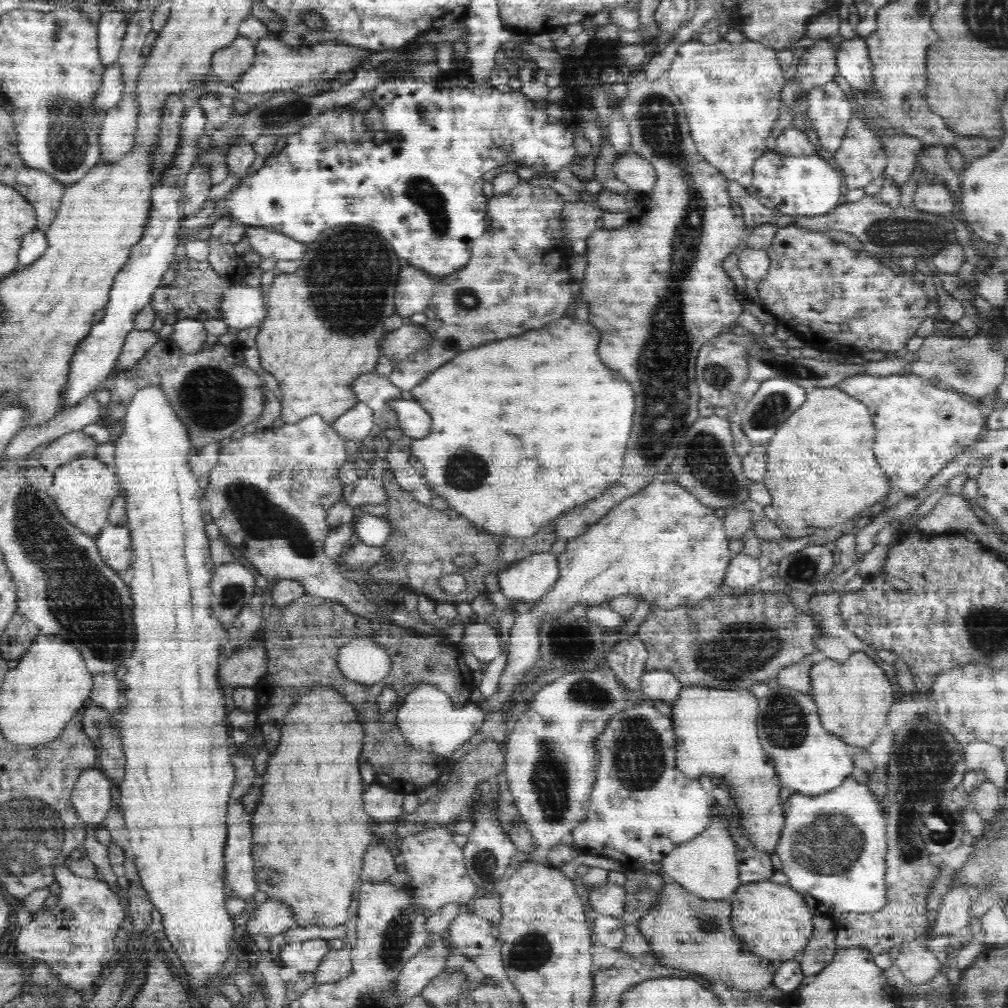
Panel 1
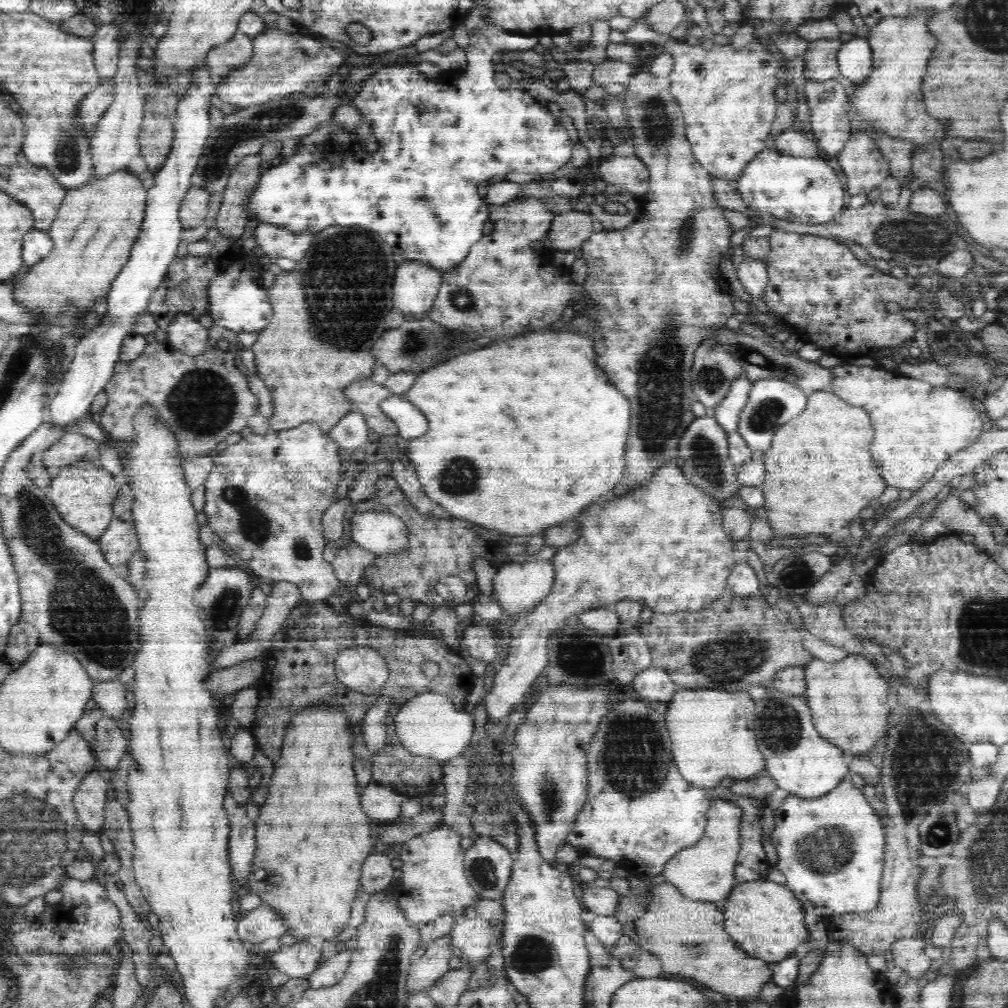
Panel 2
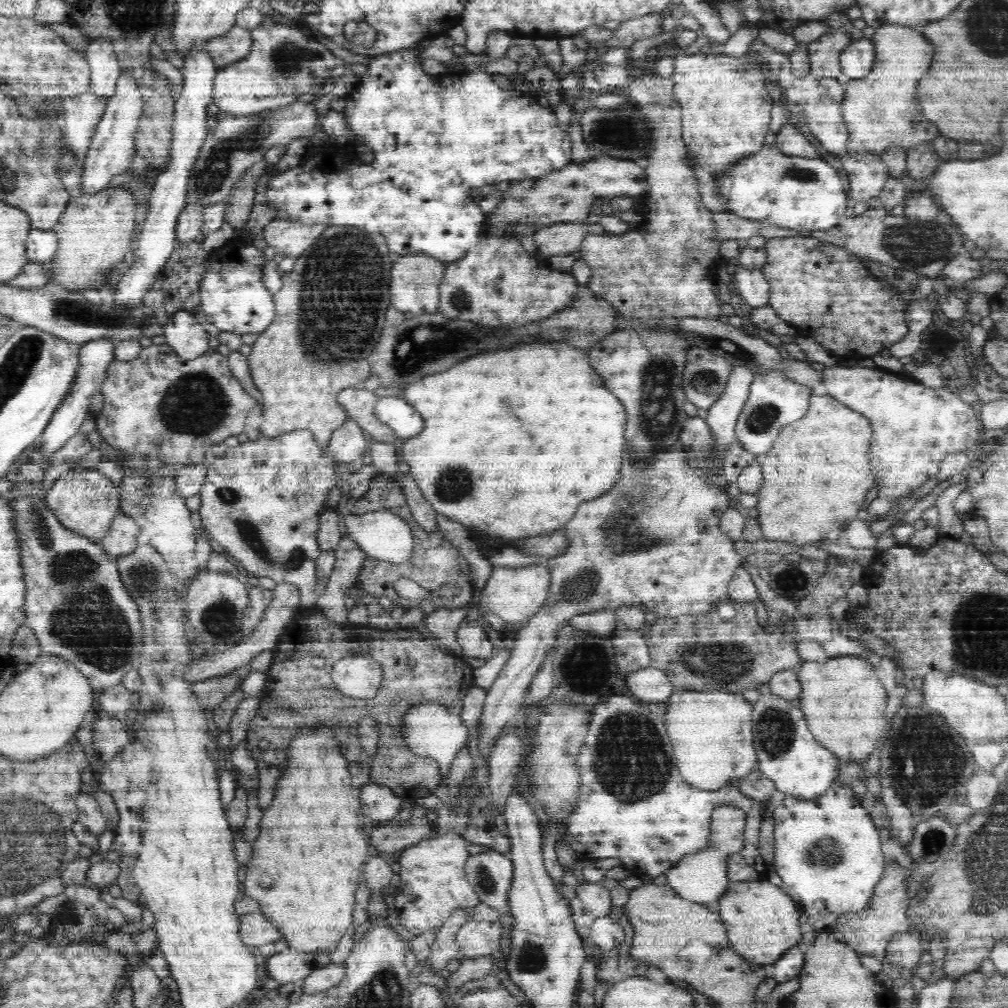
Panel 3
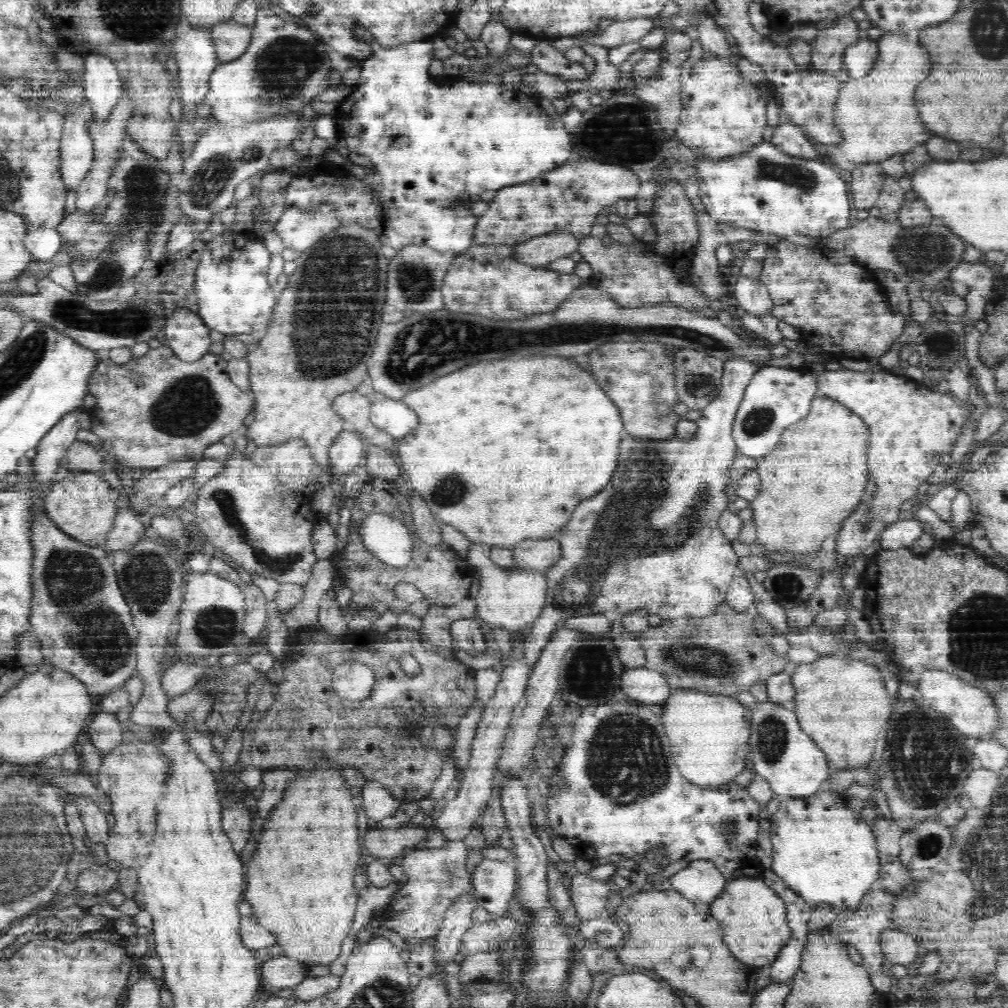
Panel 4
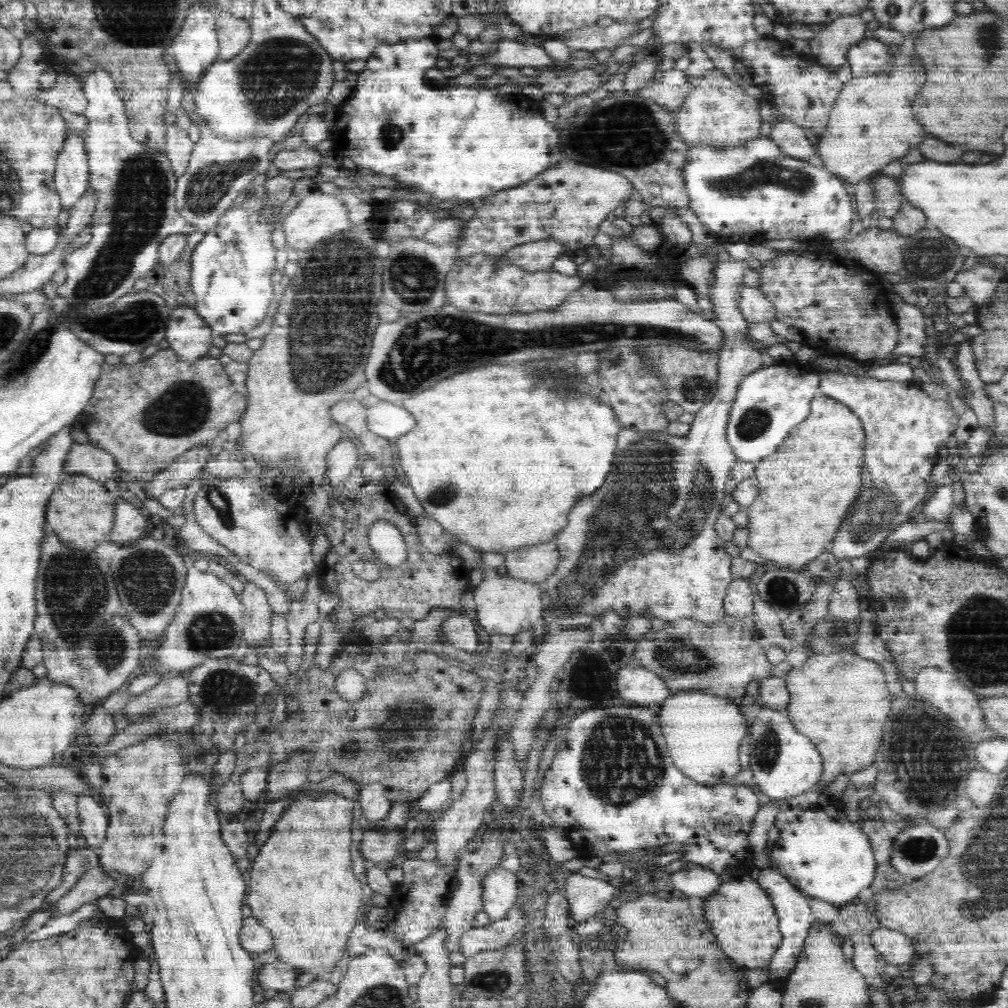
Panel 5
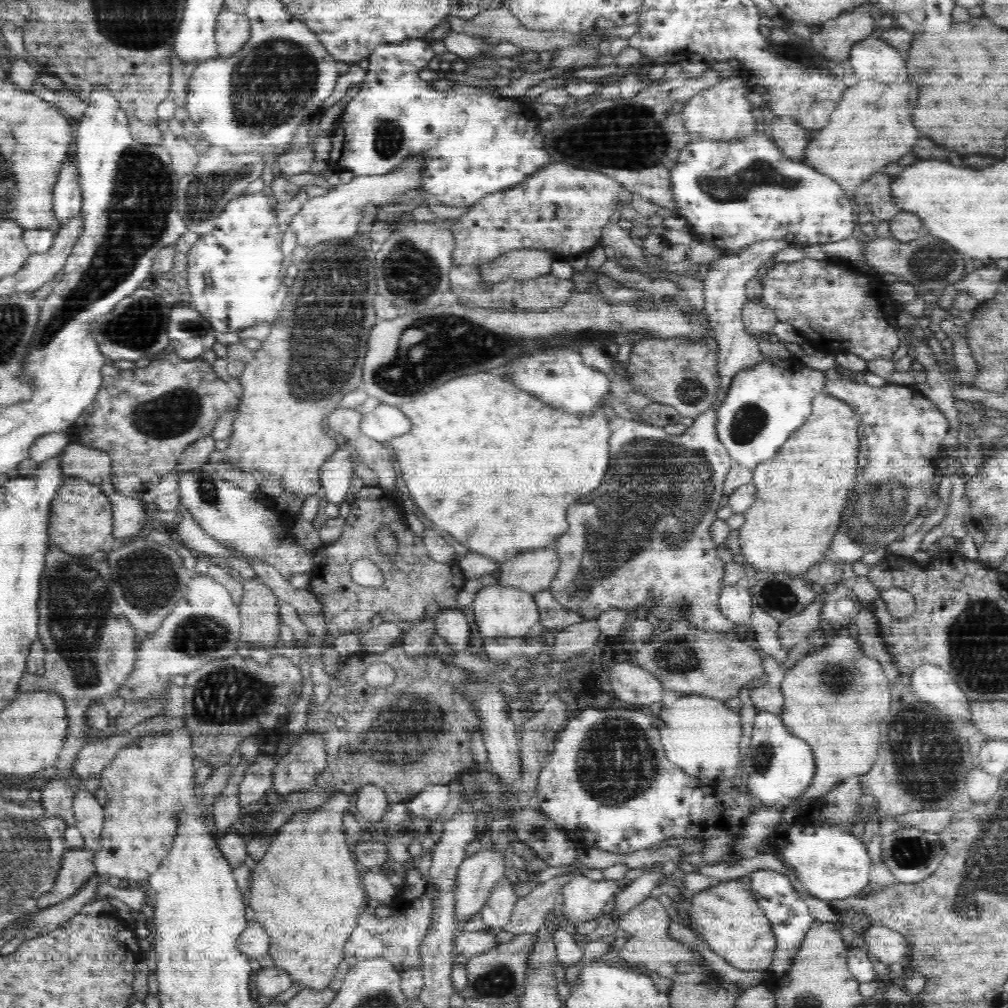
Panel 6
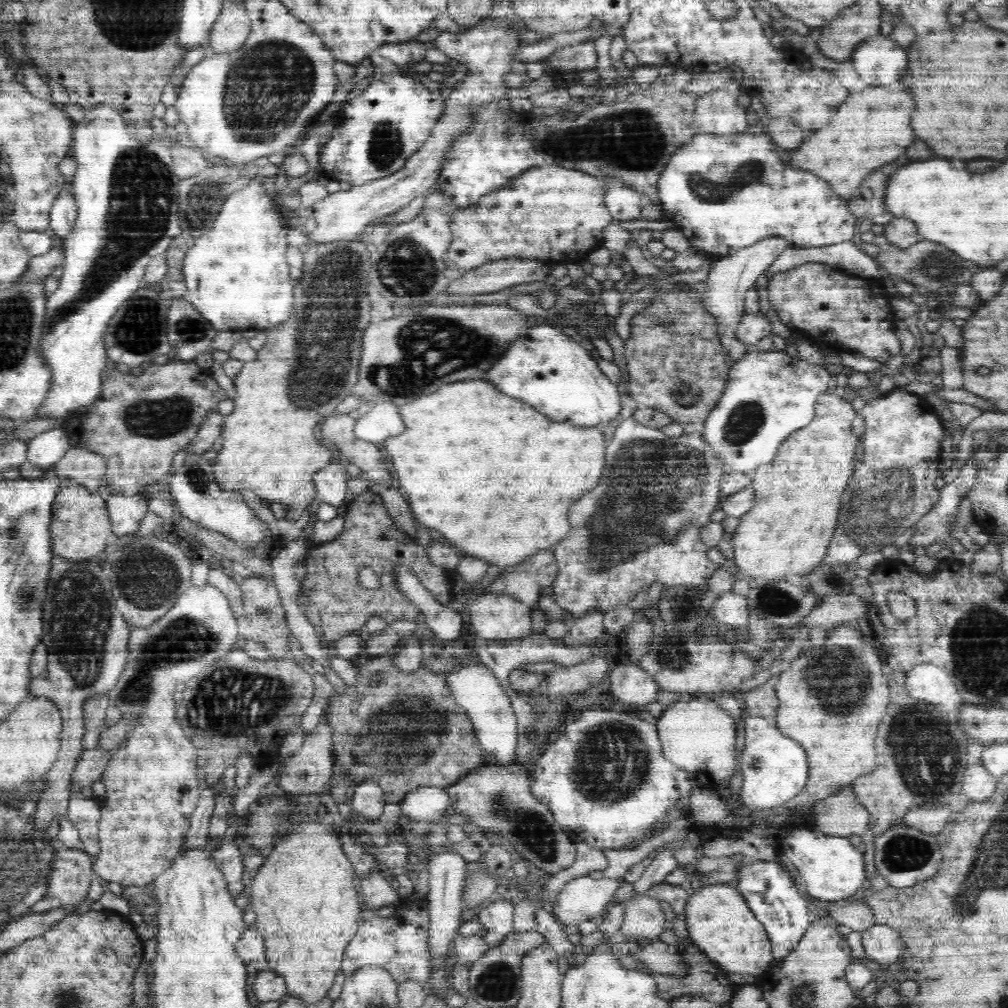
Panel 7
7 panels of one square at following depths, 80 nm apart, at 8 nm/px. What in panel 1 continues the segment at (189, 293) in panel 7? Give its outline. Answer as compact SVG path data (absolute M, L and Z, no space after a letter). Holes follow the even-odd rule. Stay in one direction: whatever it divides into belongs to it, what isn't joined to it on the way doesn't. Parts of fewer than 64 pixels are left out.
M230 280L230 286L223 292L220 302L220 320L229 328L244 330L250 326L260 326L267 315L265 296L260 288L252 288L240 283L240 280Z

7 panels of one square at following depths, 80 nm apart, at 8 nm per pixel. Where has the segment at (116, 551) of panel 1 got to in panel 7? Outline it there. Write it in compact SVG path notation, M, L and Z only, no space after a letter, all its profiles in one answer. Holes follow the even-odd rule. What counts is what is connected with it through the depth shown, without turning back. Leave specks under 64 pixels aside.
M144 492L136 495L113 494L106 503L115 538L136 533L149 510L149 500Z

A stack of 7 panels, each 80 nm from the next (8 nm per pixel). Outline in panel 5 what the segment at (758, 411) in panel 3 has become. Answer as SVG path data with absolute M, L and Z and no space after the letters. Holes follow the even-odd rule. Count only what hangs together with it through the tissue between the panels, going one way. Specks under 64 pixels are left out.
M788 362L758 369L740 381L727 422L728 443L737 460L757 464L776 452L788 432L808 418L816 395L820 395L820 372Z

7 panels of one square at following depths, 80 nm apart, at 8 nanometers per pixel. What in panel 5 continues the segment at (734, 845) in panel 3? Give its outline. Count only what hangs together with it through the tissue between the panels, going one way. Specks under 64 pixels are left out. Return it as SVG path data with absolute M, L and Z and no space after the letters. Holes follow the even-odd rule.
M701 865L690 870L673 872L670 879L673 891L680 892L686 898L698 896L702 899L714 894L725 880L724 877Z

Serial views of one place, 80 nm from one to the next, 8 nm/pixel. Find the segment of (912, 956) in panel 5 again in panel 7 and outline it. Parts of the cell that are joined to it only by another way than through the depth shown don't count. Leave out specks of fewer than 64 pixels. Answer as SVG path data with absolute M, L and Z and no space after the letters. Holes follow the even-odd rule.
M881 923L862 931L861 936L862 946L868 959L888 964L899 962L904 946L896 930Z

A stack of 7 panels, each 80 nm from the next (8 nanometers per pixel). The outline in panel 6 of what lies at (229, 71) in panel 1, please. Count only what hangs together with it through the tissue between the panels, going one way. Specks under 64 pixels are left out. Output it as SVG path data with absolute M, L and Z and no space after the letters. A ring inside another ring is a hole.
M223 8L218 15L215 41L220 57L230 56L238 52L250 38L251 24L244 13L234 13Z

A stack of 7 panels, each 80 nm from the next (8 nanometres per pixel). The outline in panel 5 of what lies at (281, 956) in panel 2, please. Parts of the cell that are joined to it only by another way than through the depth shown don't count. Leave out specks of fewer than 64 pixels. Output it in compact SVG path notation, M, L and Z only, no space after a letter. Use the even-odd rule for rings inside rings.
M278 960L265 964L257 973L255 980L258 980L258 984L263 990L268 990L271 995L281 991L293 990L294 983L300 975L294 966Z

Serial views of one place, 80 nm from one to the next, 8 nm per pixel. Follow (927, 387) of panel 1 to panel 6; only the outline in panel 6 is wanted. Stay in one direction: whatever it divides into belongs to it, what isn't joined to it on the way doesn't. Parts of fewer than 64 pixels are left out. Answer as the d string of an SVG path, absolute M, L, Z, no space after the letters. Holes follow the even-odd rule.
M840 380L840 382L828 382L826 384L828 392L834 397L848 404L856 404L862 408L864 416L864 428L866 428L866 444L868 444L868 454L866 454L866 466L860 474L860 486L848 495L847 504L842 510L840 526L834 535L829 546L829 557L845 563L854 563L860 560L866 552L875 551L877 548L886 547L895 540L901 540L903 531L912 518L924 512L934 502L936 494L932 490L935 484L936 468L941 461L944 448L944 438L948 426L946 418L942 412L936 410L934 402L918 392L906 388L906 385L890 384L884 388L872 388L868 384L858 384L850 380Z

